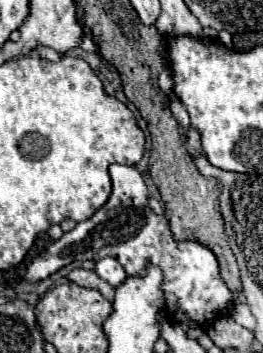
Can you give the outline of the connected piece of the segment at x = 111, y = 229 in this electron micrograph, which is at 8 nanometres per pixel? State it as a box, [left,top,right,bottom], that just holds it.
[24,165,238,327]

